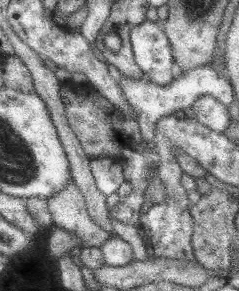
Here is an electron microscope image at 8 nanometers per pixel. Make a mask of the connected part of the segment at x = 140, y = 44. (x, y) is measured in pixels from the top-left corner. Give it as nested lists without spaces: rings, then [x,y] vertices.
[[[142,21],[129,32],[133,59],[143,78],[158,86],[170,83],[177,74],[168,37],[156,21]]]

